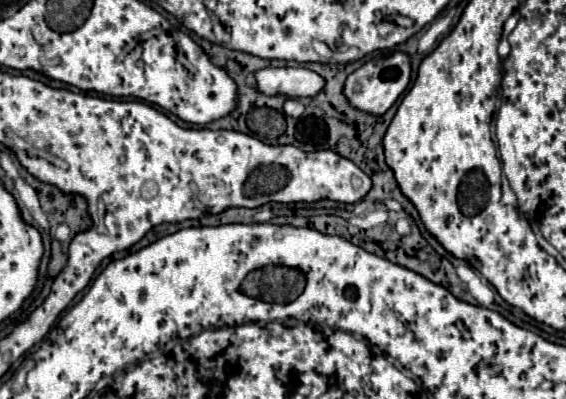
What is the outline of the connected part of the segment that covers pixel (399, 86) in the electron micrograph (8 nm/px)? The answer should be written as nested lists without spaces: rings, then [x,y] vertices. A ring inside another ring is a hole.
[[[391,52],[389,56],[383,56],[379,60],[373,58],[365,62],[361,68],[357,68],[355,72],[351,72],[343,84],[343,96],[353,108],[373,116],[381,116],[397,102],[397,98],[409,86],[409,78],[411,78],[409,56],[403,52]]]

